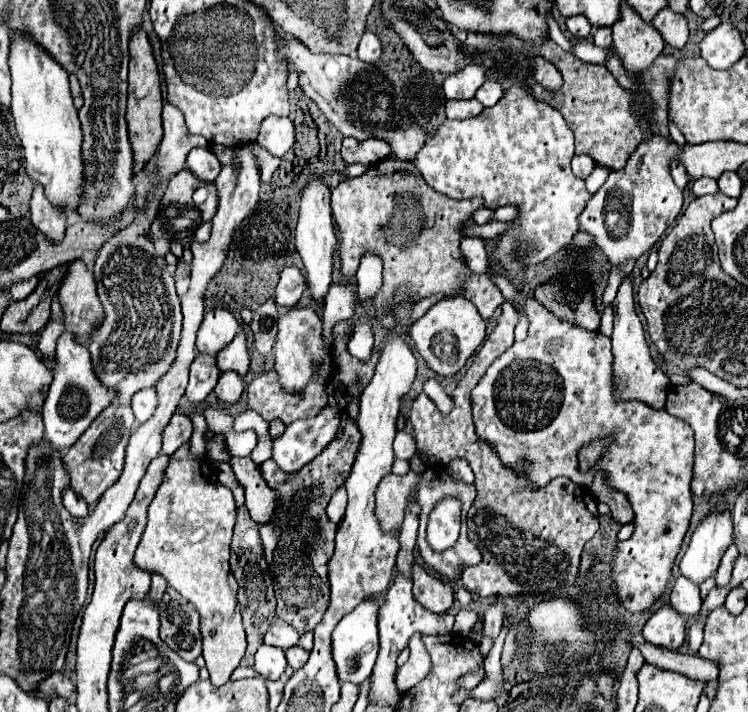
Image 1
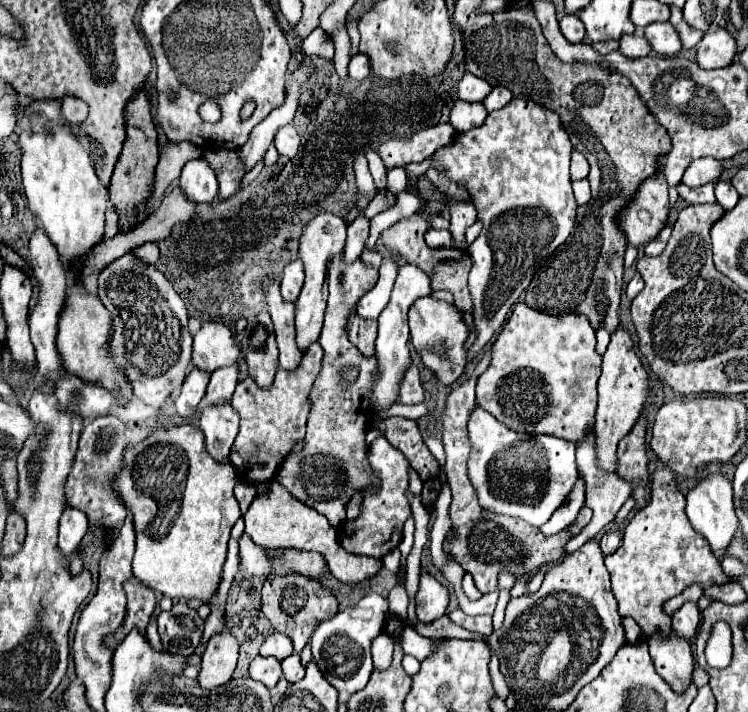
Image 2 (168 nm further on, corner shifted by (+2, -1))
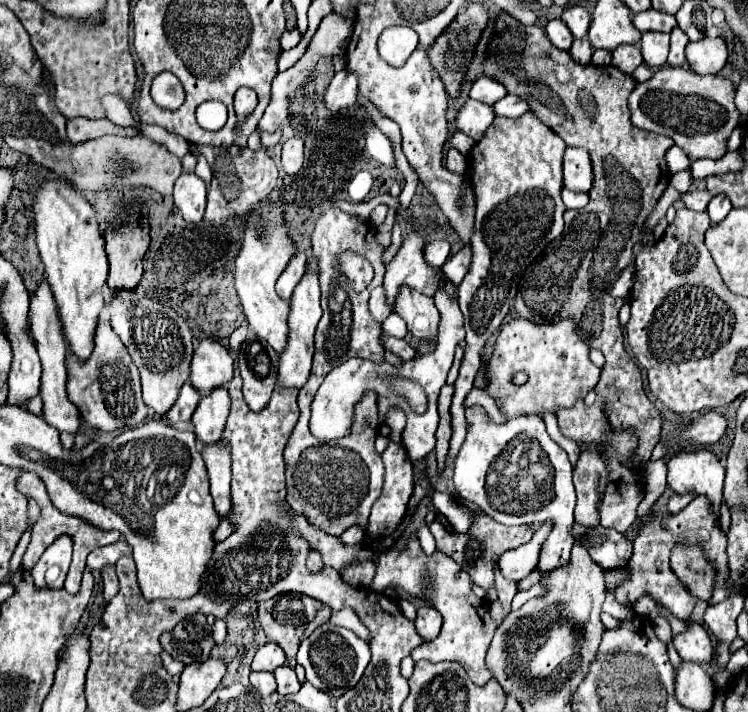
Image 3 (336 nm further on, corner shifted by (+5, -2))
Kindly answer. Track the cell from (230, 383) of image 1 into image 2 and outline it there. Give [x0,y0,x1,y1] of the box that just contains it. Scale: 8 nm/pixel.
[200,403,238,463]

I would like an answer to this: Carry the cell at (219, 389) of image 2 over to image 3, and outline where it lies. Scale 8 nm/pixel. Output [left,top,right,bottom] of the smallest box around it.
[193,386,231,444]

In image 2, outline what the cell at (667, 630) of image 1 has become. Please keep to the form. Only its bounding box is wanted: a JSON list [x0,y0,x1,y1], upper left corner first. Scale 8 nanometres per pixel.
[648,633,696,693]

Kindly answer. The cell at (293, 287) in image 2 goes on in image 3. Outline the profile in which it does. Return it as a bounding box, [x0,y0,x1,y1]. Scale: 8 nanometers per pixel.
[277,252,307,300]

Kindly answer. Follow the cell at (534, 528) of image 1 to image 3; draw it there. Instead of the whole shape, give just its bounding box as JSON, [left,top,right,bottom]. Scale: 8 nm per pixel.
[429,512,535,590]

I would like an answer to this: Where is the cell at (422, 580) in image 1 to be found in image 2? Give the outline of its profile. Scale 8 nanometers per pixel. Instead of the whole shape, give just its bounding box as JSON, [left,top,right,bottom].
[416,573,448,623]

